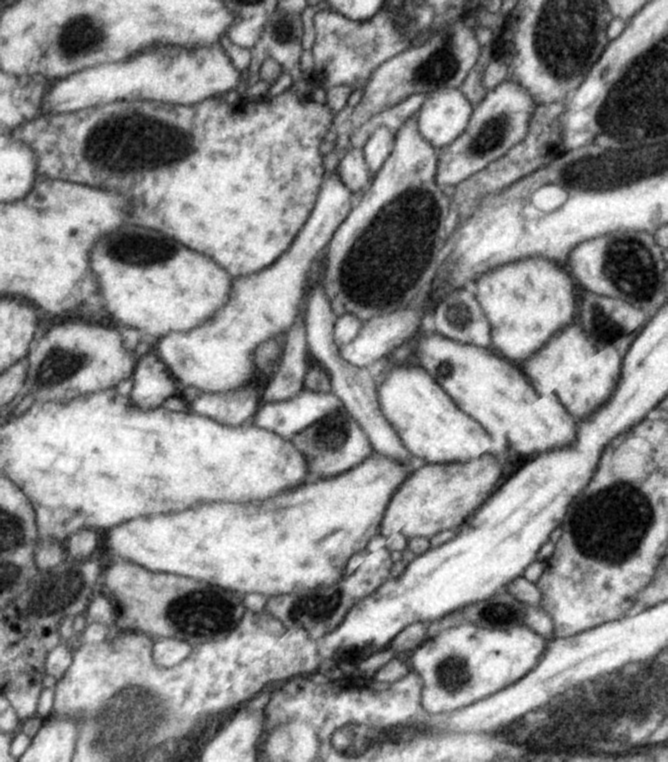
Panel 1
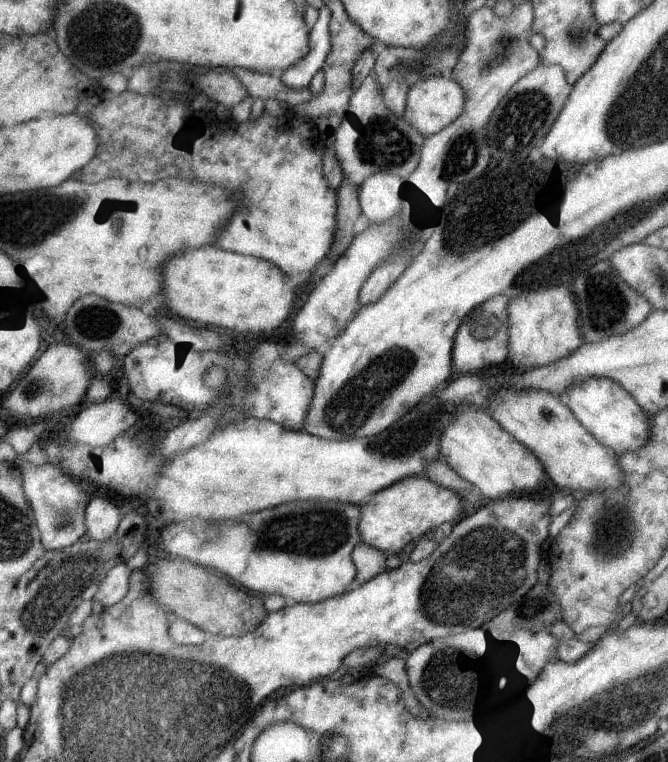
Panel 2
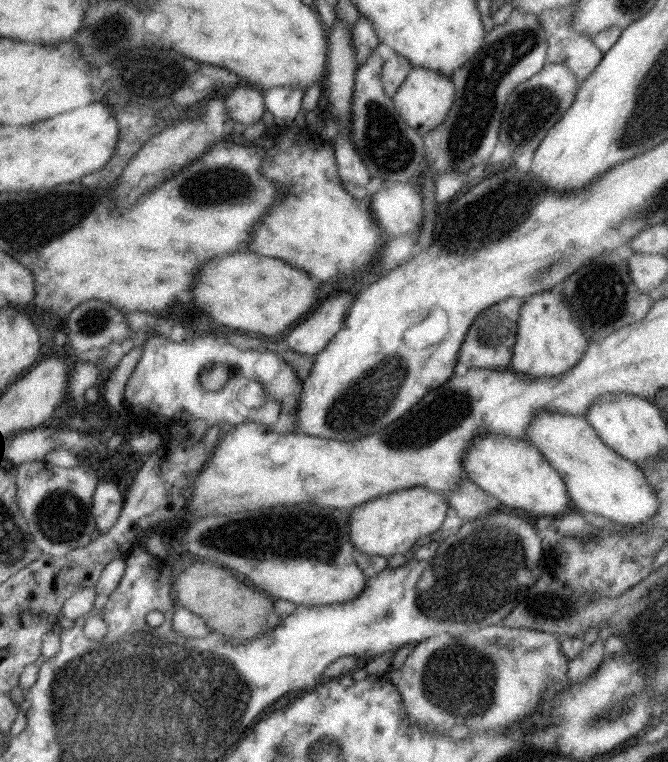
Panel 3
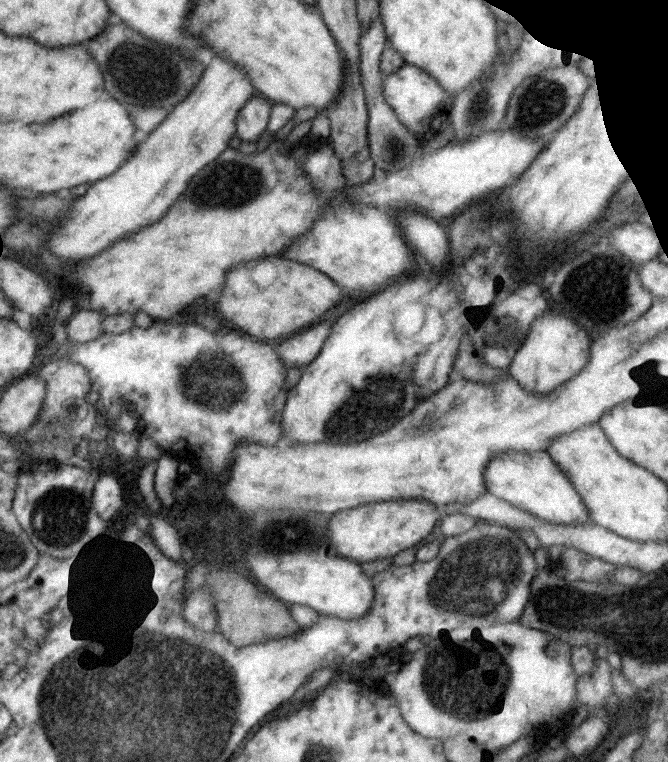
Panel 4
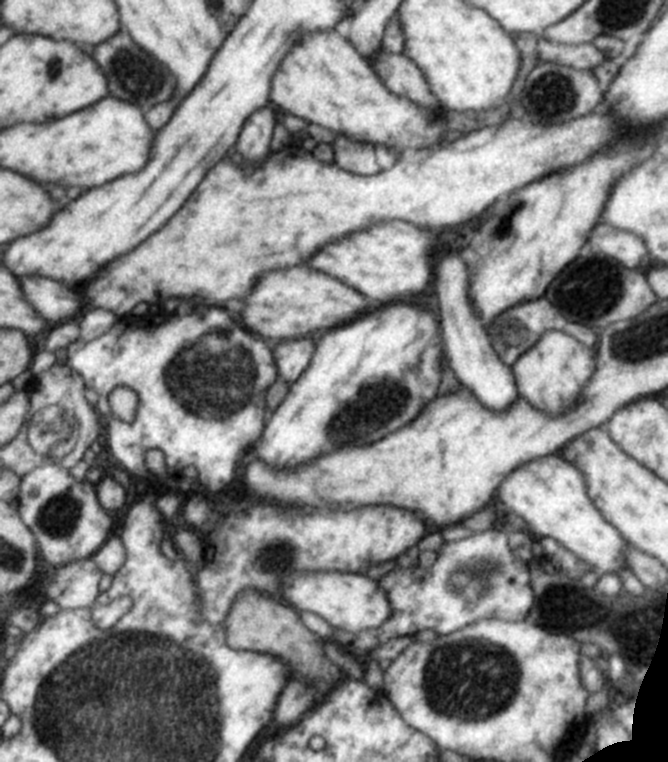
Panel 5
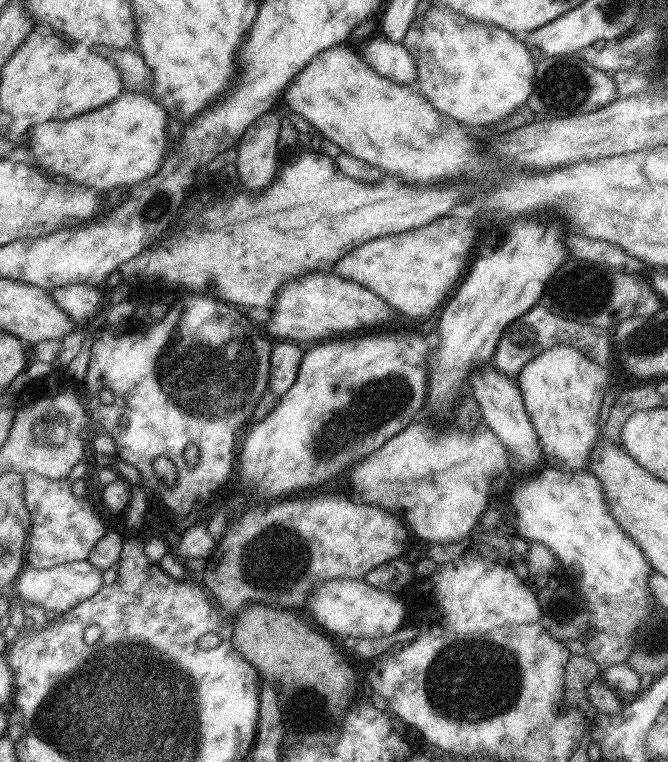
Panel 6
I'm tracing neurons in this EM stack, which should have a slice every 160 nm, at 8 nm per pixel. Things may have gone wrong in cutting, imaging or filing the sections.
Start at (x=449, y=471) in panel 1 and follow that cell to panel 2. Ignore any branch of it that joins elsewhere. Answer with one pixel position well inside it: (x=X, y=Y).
(x=400, y=515)

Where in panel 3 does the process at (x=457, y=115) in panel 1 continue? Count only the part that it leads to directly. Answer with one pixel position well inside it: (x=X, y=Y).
(x=425, y=97)

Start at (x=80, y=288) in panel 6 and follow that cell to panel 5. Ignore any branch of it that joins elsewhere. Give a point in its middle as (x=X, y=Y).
(x=55, y=304)

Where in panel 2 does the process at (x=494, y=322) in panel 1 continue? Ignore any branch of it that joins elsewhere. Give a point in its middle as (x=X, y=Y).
(x=543, y=327)

